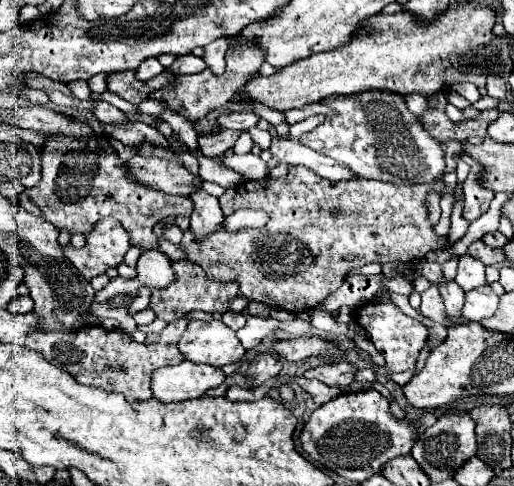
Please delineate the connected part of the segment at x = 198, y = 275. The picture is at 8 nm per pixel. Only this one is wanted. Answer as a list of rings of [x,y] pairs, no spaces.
[[[180,260],[180,262],[174,262],[172,266],[176,270],[174,284],[164,288],[164,290],[154,290],[152,296],[150,296],[150,308],[154,310],[156,318],[160,318],[164,322],[174,322],[190,310],[224,314],[228,310],[228,300],[240,294],[236,282],[212,282],[212,280],[206,278],[202,268],[194,262],[190,262],[190,260]]]

